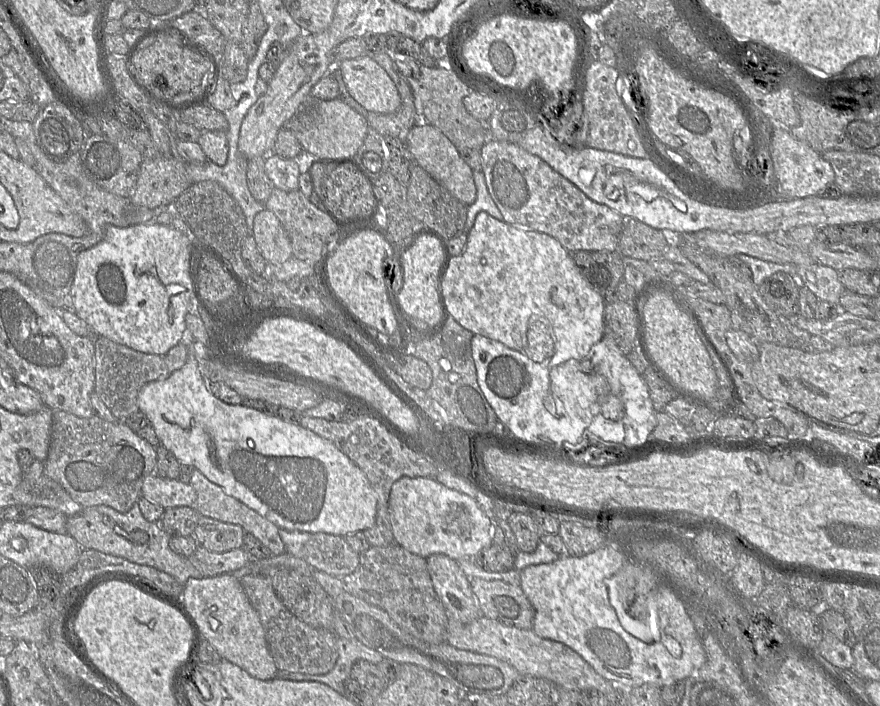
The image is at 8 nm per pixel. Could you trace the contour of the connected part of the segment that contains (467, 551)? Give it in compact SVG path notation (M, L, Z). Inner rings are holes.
M404 476L394 482L388 515L395 543L425 559L439 553L458 561L463 557L474 557L493 544L493 519L474 499L434 478Z

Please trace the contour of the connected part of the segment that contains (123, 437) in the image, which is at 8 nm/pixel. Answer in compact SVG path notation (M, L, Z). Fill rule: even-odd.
M65 411L53 413L44 475L62 486L84 508L106 505L127 513L141 497L143 481L154 474L156 463L156 448L122 421L107 422L95 414L80 418Z

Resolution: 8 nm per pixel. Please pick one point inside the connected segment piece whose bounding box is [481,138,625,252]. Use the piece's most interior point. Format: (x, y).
(529, 194)

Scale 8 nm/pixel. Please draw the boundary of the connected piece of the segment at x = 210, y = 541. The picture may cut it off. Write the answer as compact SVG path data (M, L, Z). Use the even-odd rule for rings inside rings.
M200 516L193 536L198 546L211 552L223 553L242 548L245 533L239 525Z

